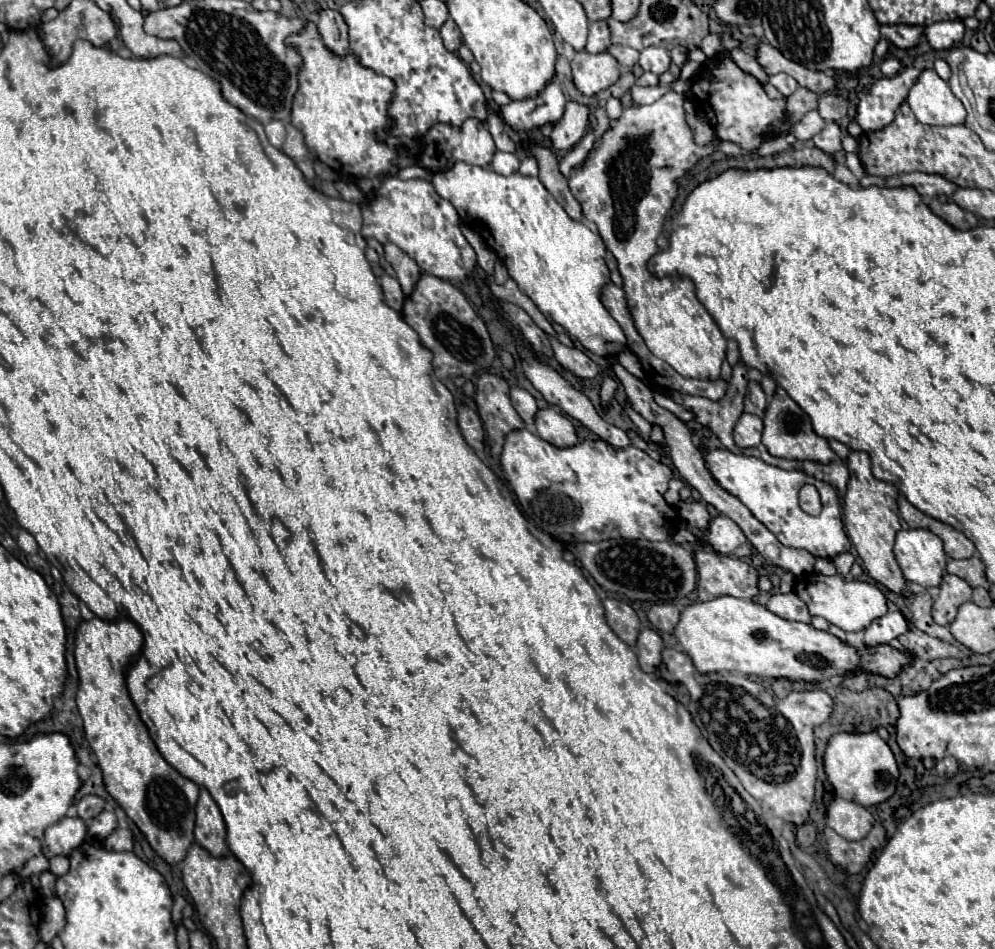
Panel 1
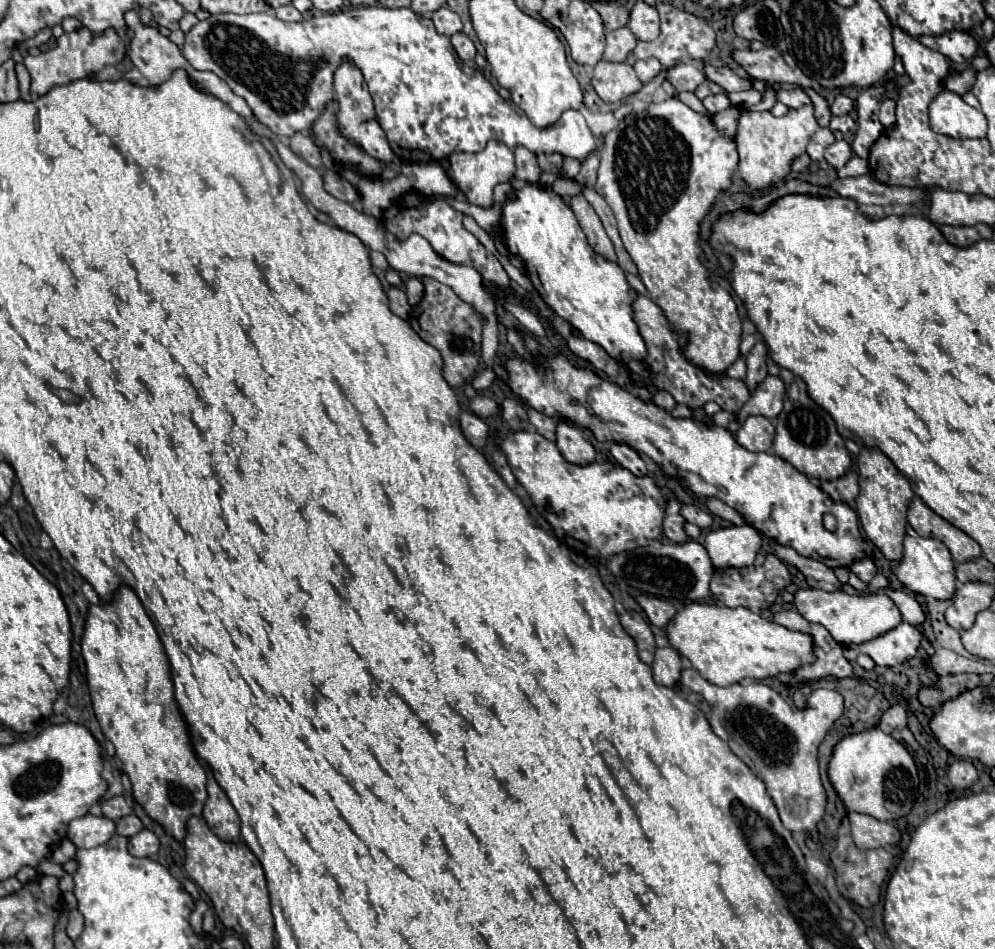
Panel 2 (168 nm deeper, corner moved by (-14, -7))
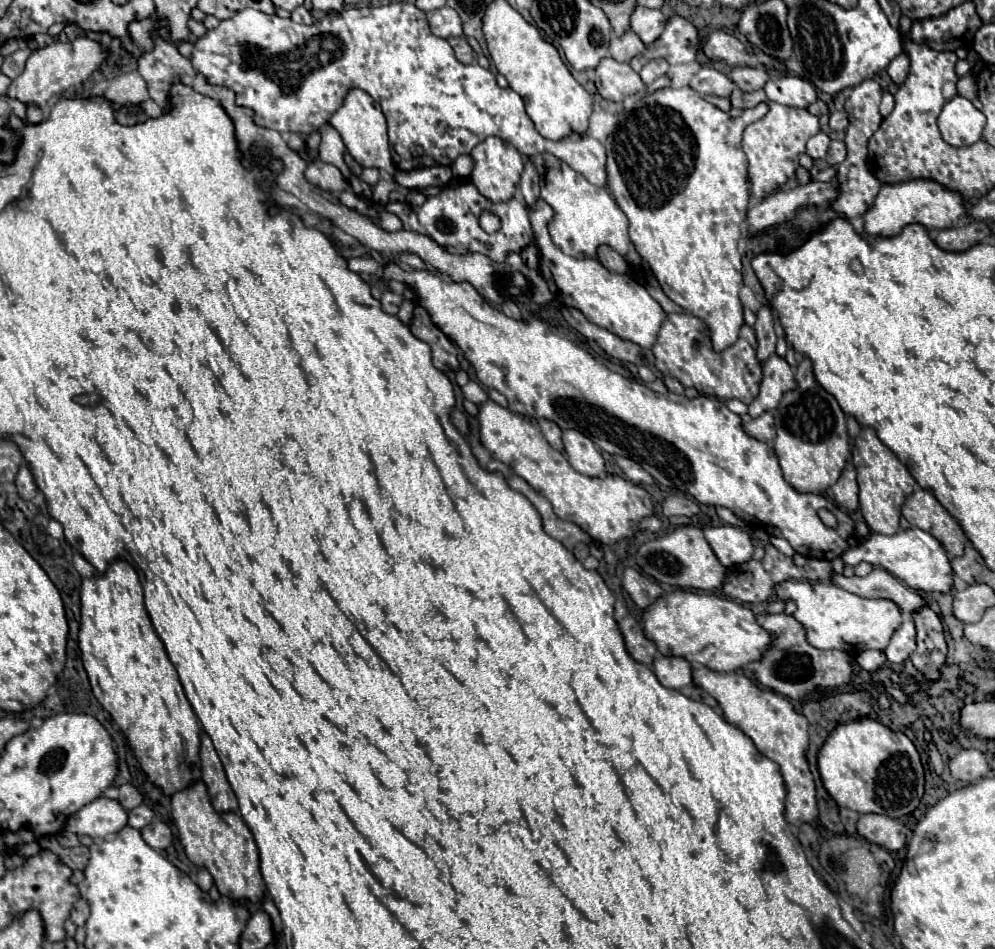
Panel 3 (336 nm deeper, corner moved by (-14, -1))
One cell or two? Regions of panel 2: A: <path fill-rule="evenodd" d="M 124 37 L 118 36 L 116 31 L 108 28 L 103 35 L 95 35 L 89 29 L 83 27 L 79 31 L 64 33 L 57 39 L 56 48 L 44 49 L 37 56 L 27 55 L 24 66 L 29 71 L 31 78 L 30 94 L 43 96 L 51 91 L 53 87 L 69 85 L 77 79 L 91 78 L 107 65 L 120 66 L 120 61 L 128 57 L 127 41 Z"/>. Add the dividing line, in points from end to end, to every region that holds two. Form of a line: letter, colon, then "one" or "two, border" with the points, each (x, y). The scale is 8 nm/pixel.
A: one

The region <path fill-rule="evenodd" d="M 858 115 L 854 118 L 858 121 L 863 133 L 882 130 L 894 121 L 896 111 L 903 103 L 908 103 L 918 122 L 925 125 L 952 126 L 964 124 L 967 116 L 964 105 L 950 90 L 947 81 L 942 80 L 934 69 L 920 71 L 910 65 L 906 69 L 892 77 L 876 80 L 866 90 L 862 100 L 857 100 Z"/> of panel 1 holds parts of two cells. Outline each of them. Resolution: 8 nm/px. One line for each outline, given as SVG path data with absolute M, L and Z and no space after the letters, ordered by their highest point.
M907 65L895 76L880 78L871 84L862 100L857 100L858 115L853 116L863 133L882 130L894 121L896 111L905 103L920 73L919 69Z
M934 69L922 70L905 100L918 122L925 125L952 126L964 124L964 105Z

